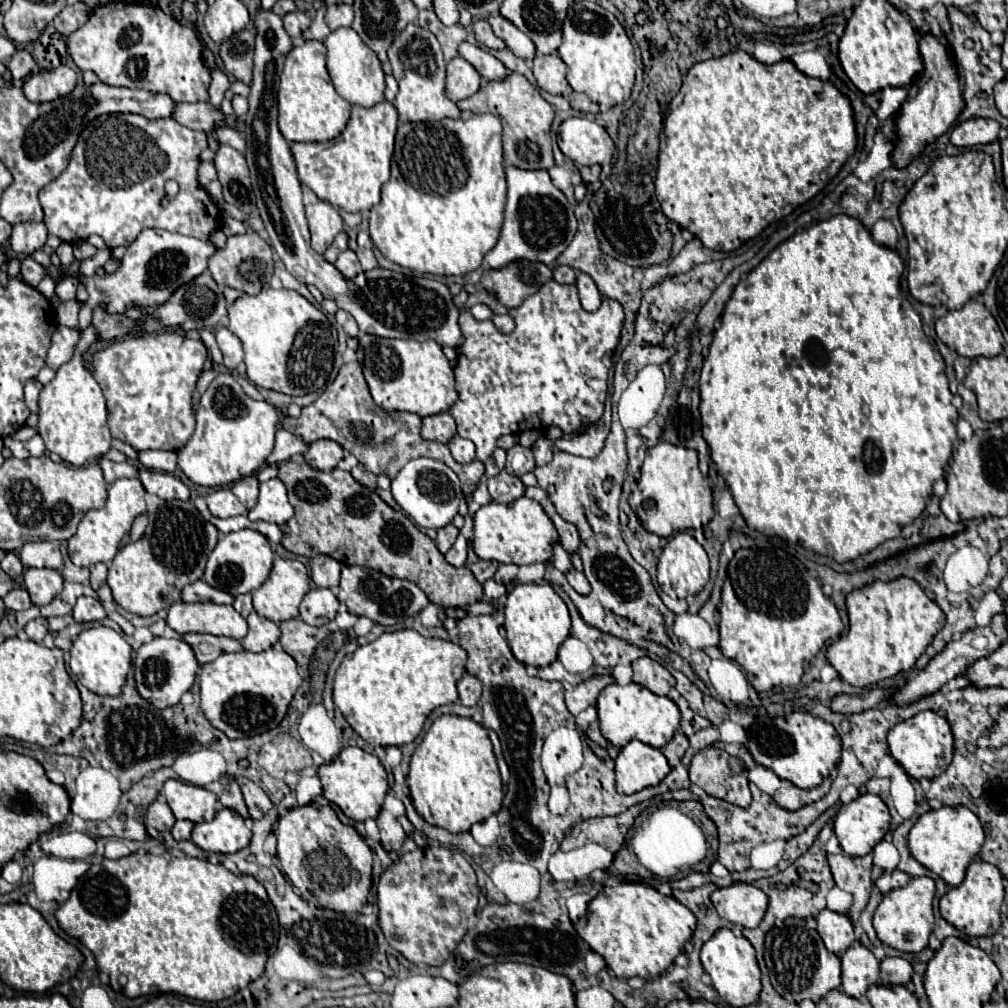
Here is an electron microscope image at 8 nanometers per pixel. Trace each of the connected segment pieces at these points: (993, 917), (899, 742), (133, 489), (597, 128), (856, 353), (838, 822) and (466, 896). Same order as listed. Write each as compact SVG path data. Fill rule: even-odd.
M973 861L967 867L967 879L963 879L961 885L951 887L939 901L939 911L941 917L953 925L955 929L963 931L969 937L985 937L985 935L995 935L1001 927L1001 917L999 917L999 907L1004 901L1005 891L1003 877L997 867L985 861Z
M921 711L921 713L913 715L911 719L897 723L889 731L887 741L889 741L889 749L891 749L891 755L895 757L895 761L913 779L921 779L921 777L935 779L935 777L939 777L947 769L947 765L953 759L953 733L951 733L951 725L949 725L949 721L945 717L941 717L935 711Z
M119 479L109 487L109 497L103 509L99 511L87 511L83 521L79 523L77 533L69 539L69 555L75 565L95 565L95 563L107 563L115 557L115 553L121 549L121 539L131 531L131 525L137 515L145 513L145 489L141 487L141 481L135 479Z
M571 117L559 127L559 149L579 165L603 165L613 157L614 143L597 121Z
M835 215L819 221L809 229L793 235L775 247L745 279L741 279L721 315L723 325L715 329L709 353L701 371L701 423L703 439L711 449L711 461L717 473L725 479L733 499L751 529L769 537L781 537L789 543L801 543L819 555L829 555L837 563L853 561L859 555L875 549L887 539L901 535L901 529L913 523L925 509L931 495L931 485L943 477L943 469L951 457L957 439L957 409L953 407L949 381L945 375L943 357L933 349L923 333L921 317L901 293L903 263L897 251L881 247L873 241L869 229L861 221ZM827 543L833 547L827 549Z
M863 793L843 805L835 817L835 835L847 855L863 857L889 831L891 815L881 797Z
M415 849L405 853L397 863L391 863L383 873L377 885L377 907L379 907L379 927L387 939L387 943L397 949L411 963L425 965L443 965L449 955L455 951L463 935L467 933L469 917L477 911L477 877L469 861L453 849Z

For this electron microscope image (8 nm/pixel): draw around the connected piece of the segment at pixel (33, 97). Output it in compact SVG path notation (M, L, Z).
M61 65L49 71L39 69L37 73L29 75L29 79L23 85L23 91L29 101L45 103L45 101L55 101L59 97L69 95L75 85L77 85L75 71L67 65Z

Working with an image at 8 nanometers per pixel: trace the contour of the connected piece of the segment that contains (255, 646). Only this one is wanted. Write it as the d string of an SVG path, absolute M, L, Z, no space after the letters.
M255 611L249 613L247 623L249 623L249 633L241 639L241 645L245 651L261 653L261 651L269 649L271 645L275 645L281 637L279 625L275 621L269 621L269 619L257 615Z

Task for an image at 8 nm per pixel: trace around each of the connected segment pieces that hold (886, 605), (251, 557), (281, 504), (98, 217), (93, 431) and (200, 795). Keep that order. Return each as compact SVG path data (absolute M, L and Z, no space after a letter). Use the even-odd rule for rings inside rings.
M899 577L891 583L875 581L863 589L851 591L847 595L847 611L849 633L841 635L841 639L827 649L827 661L835 667L839 677L853 687L869 687L881 679L893 677L901 671L909 671L915 665L915 661L925 653L935 633L945 625L945 613L941 611L941 607L935 601L931 601L925 595L925 591L909 577Z
M241 529L235 533L227 533L219 539L217 547L207 559L203 581L231 595L241 595L261 587L269 577L271 567L273 567L273 549L269 545L269 539L265 539L259 531Z
M271 479L261 483L261 493L255 509L249 511L249 519L271 521L285 525L293 517L293 505L287 499L287 489L281 479Z
M113 113L101 125L87 127L71 153L67 169L49 185L39 191L39 203L43 209L43 221L49 229L49 235L59 237L65 243L79 243L91 235L103 237L107 247L129 245L143 229L165 229L181 235L189 235L201 241L207 241L221 225L219 209L207 191L197 179L197 169L201 163L201 151L209 147L207 133L193 131L183 127L175 119L147 119L135 113ZM175 179L179 183L179 195L169 201L167 207L161 207L159 201L165 195L165 181Z
M73 355L73 359L57 371L55 379L43 387L39 395L37 433L51 453L75 467L81 467L109 451L111 433L107 429L105 397L99 383L85 369L81 355Z
M169 779L163 787L163 797L169 803L175 819L201 823L201 821L213 819L215 815L217 797L203 787Z

